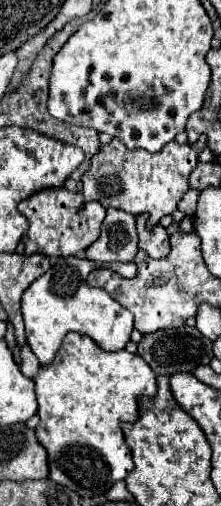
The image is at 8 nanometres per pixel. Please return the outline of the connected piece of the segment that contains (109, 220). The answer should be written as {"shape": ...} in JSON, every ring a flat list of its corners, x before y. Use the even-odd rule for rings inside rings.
{"shape":[[107,210,101,236,87,248,93,262,133,262,137,254,135,218,123,210]]}

